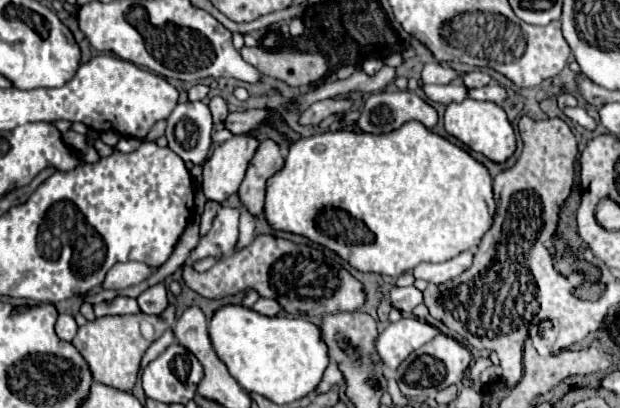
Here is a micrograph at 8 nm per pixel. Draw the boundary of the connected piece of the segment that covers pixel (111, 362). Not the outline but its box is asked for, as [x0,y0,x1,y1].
[73,304,175,392]

